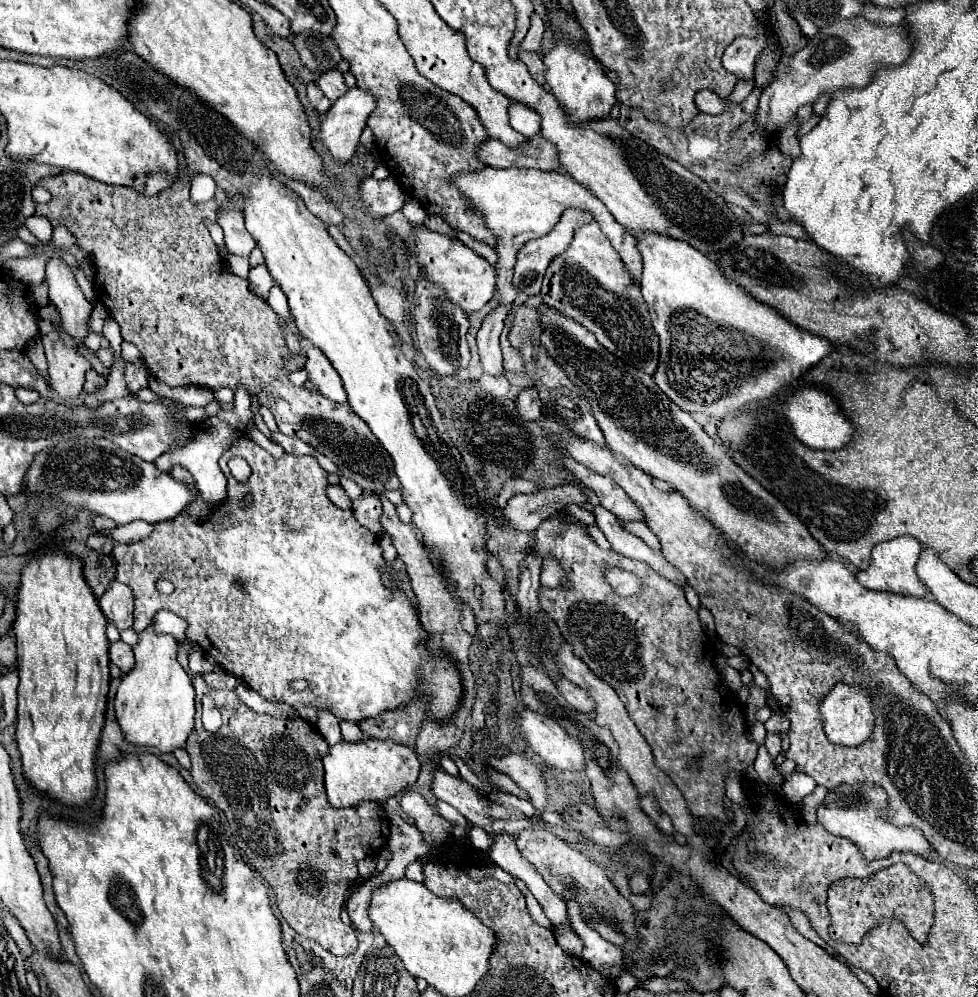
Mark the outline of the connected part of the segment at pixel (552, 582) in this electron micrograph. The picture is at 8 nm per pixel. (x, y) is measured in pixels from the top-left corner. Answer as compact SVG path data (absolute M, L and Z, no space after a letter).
M544 560L540 582L542 582L542 586L548 586L548 588L556 588L560 584L566 584L564 582L564 572L554 560Z

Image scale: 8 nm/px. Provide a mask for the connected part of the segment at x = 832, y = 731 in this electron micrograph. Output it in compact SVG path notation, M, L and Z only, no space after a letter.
M836 684L830 694L820 702L820 718L824 724L824 734L828 736L830 744L846 746L846 748L858 748L866 740L872 738L876 716L872 712L872 690L862 686L850 686L850 684Z

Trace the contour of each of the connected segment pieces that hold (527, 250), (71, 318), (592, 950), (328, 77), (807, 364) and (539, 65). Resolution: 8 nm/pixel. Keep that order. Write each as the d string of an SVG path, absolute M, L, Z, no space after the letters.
M568 208L568 210L560 216L560 222L558 222L546 236L536 238L536 240L530 240L528 244L524 244L524 248L520 248L520 252L516 254L516 256L518 256L518 260L516 260L516 274L518 274L518 278L514 280L514 284L518 286L518 290L524 292L526 296L538 296L538 294L540 294L540 286L542 286L544 272L546 272L546 268L548 268L546 264L548 264L554 256L562 254L562 252L568 248L568 244L572 242L572 232L574 232L574 228L578 228L580 224L588 224L592 218L594 218L594 216L592 216L590 212L586 212L586 210L582 210L582 208Z
M60 258L46 262L46 282L50 288L50 302L60 310L62 328L78 342L88 334L86 322L92 312L92 304L84 298L74 272Z
M572 898L566 900L566 906L568 906L568 914L570 914L568 918L572 920L570 924L576 930L578 938L584 942L584 950L582 950L580 958L584 962L592 964L592 968L596 968L604 978L618 976L622 972L622 968L620 968L622 952L614 944L606 942L600 934L596 934L594 930L590 930L586 926L586 920L582 918L580 908L576 906L576 902Z
M328 70L328 72L324 72L318 80L316 80L316 84L318 84L318 88L324 92L324 96L330 100L330 102L334 102L334 100L338 100L348 88L344 86L344 78L342 78L342 74L338 72L338 70Z
M650 230L632 232L632 236L636 238L636 248L644 264L640 290L648 304L654 332L660 338L660 358L652 378L678 408L690 414L726 418L742 408L770 400L776 392L800 380L806 370L818 364L832 350L828 340L788 324L788 320L784 320L778 312L772 312L772 308L752 300L738 284L724 278L710 258L692 248L688 242Z
M520 50L518 52L518 56L520 56L520 60L528 66L528 70L530 70L530 74L532 74L532 78L538 82L538 84L546 84L546 66L544 66L544 62L542 62L542 58L536 54L536 52L526 52L526 50Z

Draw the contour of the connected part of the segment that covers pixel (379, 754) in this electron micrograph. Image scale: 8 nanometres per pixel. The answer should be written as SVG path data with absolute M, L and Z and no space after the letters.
M362 740L358 744L336 744L322 758L324 762L324 788L328 802L334 808L358 806L362 802L386 802L392 796L398 796L410 790L418 778L420 762L416 752L410 746L392 742L392 740Z

